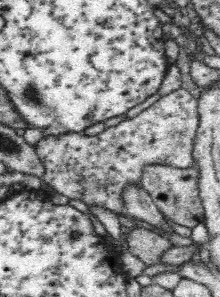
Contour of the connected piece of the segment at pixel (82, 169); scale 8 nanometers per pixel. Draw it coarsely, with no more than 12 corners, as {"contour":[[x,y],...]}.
{"contour":[[180,88],[98,135],[34,146],[42,181],[121,216],[145,166],[195,166]]}

